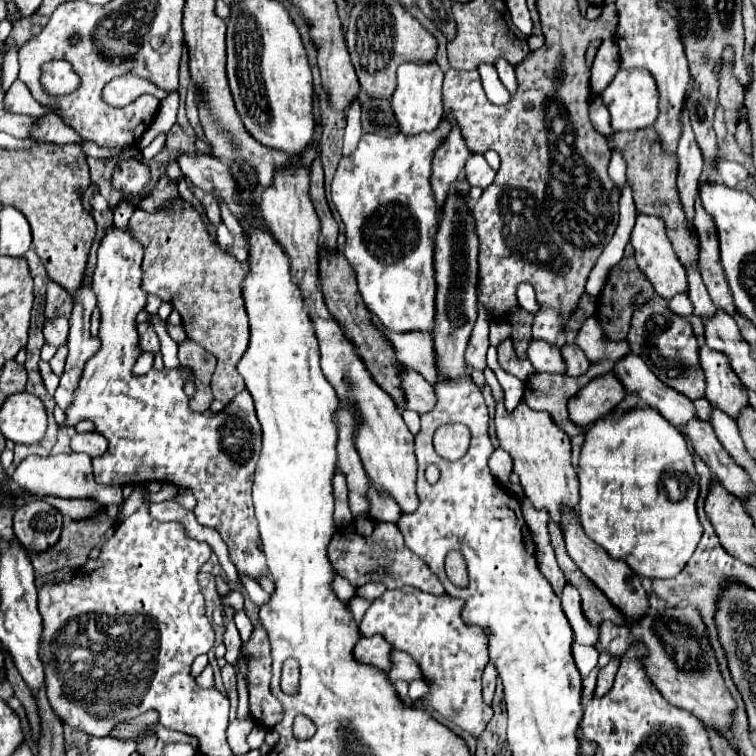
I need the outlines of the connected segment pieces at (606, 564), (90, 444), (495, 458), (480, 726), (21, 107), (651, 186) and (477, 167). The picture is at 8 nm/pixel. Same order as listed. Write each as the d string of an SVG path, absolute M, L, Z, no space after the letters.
M563 506L563 508L561 508L561 530L563 530L565 546L567 546L567 552L569 552L571 560L577 564L577 568L579 568L609 600L613 600L613 604L627 616L627 622L633 624L633 622L637 622L641 616L645 616L645 612L649 610L649 602L647 602L647 592L643 590L639 576L633 574L631 568L629 568L623 560L611 558L607 552L603 552L601 546L597 546L593 540L589 540L589 538L585 536L575 508L571 508L571 506Z
M97 430L95 432L85 432L85 434L75 434L71 438L71 450L73 452L83 452L91 458L103 456L107 452L107 448L109 448L109 442Z
M497 448L491 458L489 458L489 468L491 468L491 474L501 482L501 484L509 484L511 482L511 474L513 474L513 460L511 456Z
M419 588L385 590L365 612L359 630L363 636L381 634L395 650L409 654L419 664L429 690L423 698L407 702L407 706L433 708L477 738L493 718L491 706L481 698L481 674L489 662L487 636L479 626L467 626L461 620L461 606L457 598L433 596Z
M15 80L15 84L7 90L5 110L17 112L17 114L27 114L27 116L41 116L41 114L49 112L31 98L31 92L25 88L25 84L21 80Z
M653 128L637 130L637 132L617 132L617 136L609 136L607 142L613 150L619 150L627 162L627 180L633 190L633 200L637 206L637 212L641 214L653 214L665 220L667 236L673 244L673 250L677 252L683 266L689 266L697 260L697 242L689 232L689 224L685 224L685 214L679 202L679 192L675 188L675 176L677 176L677 160L675 156L663 154L657 134Z
M475 154L469 158L469 164L465 166L467 172L467 182L471 186L479 186L479 188L487 188L493 180L495 180L495 170L489 168L489 164L485 162L483 154Z

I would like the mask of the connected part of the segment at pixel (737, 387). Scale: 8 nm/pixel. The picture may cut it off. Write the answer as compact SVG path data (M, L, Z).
M703 346L699 348L699 362L707 382L705 398L735 418L737 412L747 404L747 390L741 380L737 380L729 358L717 350Z

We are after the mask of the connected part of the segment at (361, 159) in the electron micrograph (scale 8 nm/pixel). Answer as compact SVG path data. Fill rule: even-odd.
M441 120L435 132L421 132L415 136L393 134L377 136L365 134L359 142L359 148L349 156L341 158L331 184L331 198L337 212L347 228L345 258L357 274L359 292L365 306L379 316L383 326L395 332L423 330L431 332L435 318L435 278L433 278L433 240L431 230L437 224L437 202L433 200L433 190L429 184L433 152L439 148L441 140L453 130L449 120Z

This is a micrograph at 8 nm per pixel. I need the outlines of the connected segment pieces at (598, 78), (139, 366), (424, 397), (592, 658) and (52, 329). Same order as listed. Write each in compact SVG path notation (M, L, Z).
M603 40L595 62L591 66L591 88L595 94L603 92L603 88L613 80L613 76L619 72L619 48L613 40Z
M143 352L143 356L137 358L137 364L133 366L133 374L147 374L153 368L153 356L149 352Z
M401 368L399 372L401 390L405 392L405 406L423 414L435 406L435 390L433 386L419 374L409 368Z
M573 644L573 658L575 664L581 672L581 676L587 676L597 665L599 653L593 646L581 646L581 644Z
M51 318L45 320L43 324L43 334L45 334L45 342L53 344L53 346L63 346L67 336L69 336L69 320L67 318Z

